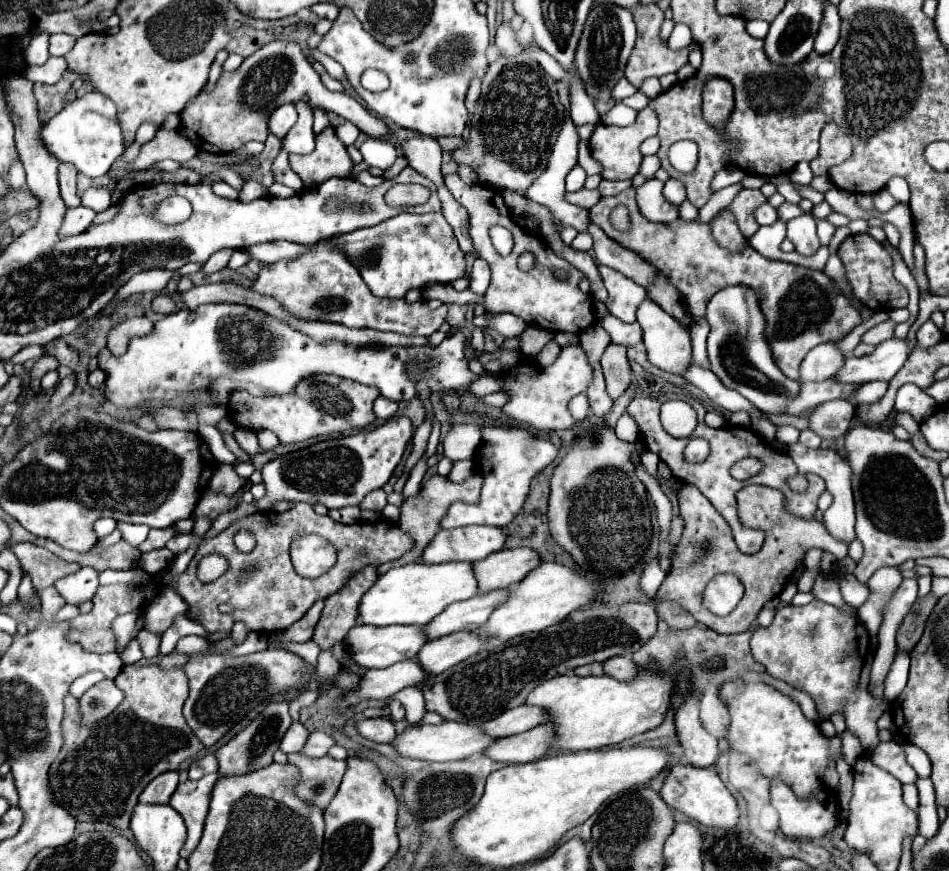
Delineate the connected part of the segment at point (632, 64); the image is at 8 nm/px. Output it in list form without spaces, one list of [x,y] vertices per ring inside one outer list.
[[[637,6],[633,10],[633,16],[635,16],[635,24],[637,24],[637,42],[635,42],[635,48],[631,52],[631,58],[627,62],[627,68],[625,68],[625,78],[635,86],[639,88],[643,84],[645,78],[651,78],[651,76],[663,76],[663,74],[669,74],[669,72],[677,72],[683,64],[687,64],[687,56],[689,56],[689,50],[695,46],[691,44],[689,48],[683,48],[679,52],[673,52],[667,48],[665,42],[661,42],[659,38],[659,28],[661,28],[661,22],[663,22],[663,12],[659,10],[659,6]]]

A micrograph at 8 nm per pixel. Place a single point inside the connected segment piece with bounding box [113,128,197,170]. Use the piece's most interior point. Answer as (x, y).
(167, 143)

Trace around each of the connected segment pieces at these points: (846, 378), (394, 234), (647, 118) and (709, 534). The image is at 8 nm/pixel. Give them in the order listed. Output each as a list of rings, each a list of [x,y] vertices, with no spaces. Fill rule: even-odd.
[[[891,338],[875,346],[875,352],[863,358],[849,356],[837,378],[847,384],[865,384],[873,380],[891,380],[907,362],[911,354],[907,338]]]
[[[441,212],[399,214],[377,226],[337,236],[333,242],[347,252],[369,290],[379,298],[403,298],[409,288],[423,288],[429,282],[449,284],[466,273],[465,254]]]
[[[643,108],[637,114],[637,120],[631,126],[619,128],[619,126],[607,126],[607,124],[597,124],[597,128],[593,130],[593,136],[589,140],[589,150],[593,160],[597,160],[603,166],[601,176],[605,180],[627,180],[633,178],[639,172],[641,166],[641,152],[639,152],[639,144],[651,136],[657,134],[657,116],[655,112],[651,112],[651,108]]]
[[[685,484],[679,490],[679,514],[685,520],[683,536],[675,548],[673,566],[661,584],[657,592],[657,600],[675,600],[679,602],[687,612],[693,614],[693,618],[707,628],[719,632],[719,634],[739,634],[749,630],[751,622],[757,618],[759,610],[769,602],[771,598],[779,596],[783,586],[789,582],[797,562],[803,560],[805,552],[809,548],[821,548],[831,552],[837,560],[847,556],[847,542],[839,542],[831,534],[827,534],[825,526],[817,520],[801,520],[785,510],[785,498],[779,490],[767,488],[767,486],[745,486],[735,494],[737,498],[737,514],[743,522],[743,526],[751,526],[765,533],[763,548],[749,556],[743,554],[733,536],[729,524],[723,520],[723,516],[715,510],[715,506],[691,484]],[[717,574],[735,574],[741,584],[745,586],[745,594],[741,598],[741,604],[729,614],[729,616],[715,616],[709,610],[705,610],[701,602],[701,594]]]

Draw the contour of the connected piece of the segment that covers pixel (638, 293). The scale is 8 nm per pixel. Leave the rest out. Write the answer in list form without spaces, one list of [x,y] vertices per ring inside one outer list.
[[[599,266],[599,274],[609,292],[609,298],[605,302],[607,310],[623,322],[635,322],[635,312],[639,304],[647,298],[645,288],[607,266]]]

